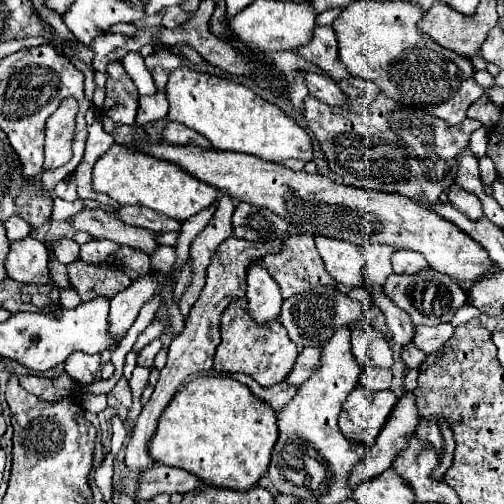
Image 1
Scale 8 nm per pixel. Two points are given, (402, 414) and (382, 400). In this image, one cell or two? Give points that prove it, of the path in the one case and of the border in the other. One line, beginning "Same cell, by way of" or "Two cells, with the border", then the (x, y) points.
Two cells, with the border (369, 448), (375, 445), (377, 437), (398, 399)

